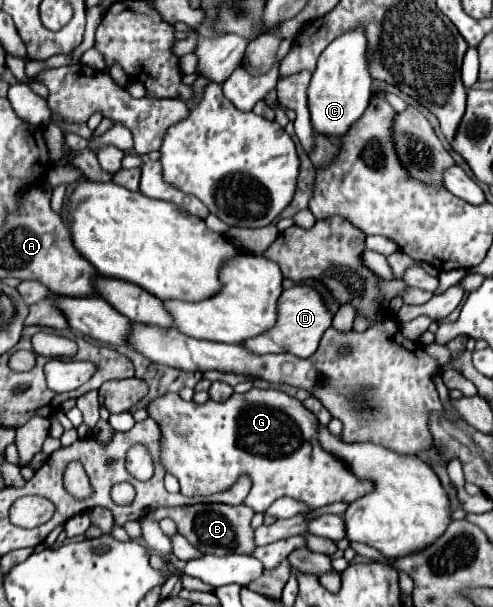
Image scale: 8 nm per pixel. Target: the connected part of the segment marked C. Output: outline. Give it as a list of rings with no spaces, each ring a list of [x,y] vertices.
[[[355,29],[337,37],[321,53],[317,69],[311,77],[311,85],[307,89],[311,125],[317,135],[343,137],[369,107],[369,99],[373,95],[373,79],[367,69],[365,43],[365,33],[361,29]]]

